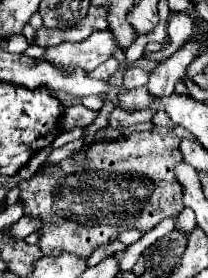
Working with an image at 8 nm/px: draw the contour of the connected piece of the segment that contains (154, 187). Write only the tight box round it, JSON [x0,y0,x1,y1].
[19,128,183,258]

